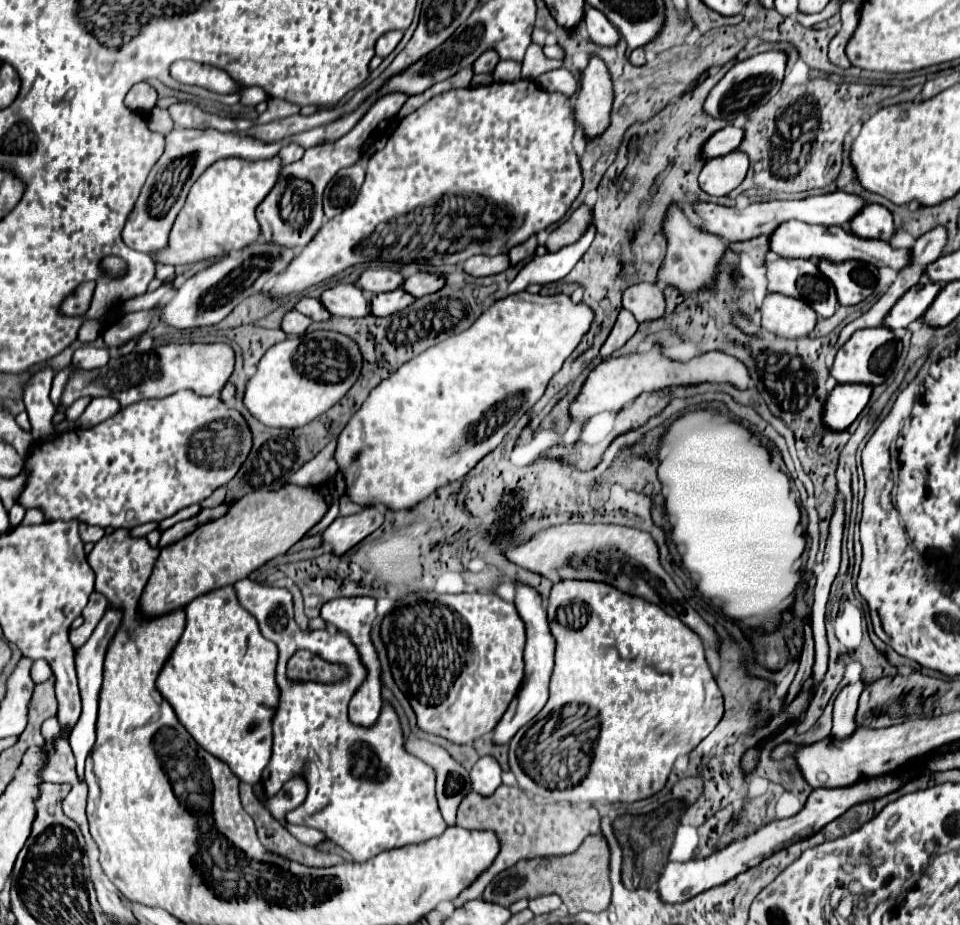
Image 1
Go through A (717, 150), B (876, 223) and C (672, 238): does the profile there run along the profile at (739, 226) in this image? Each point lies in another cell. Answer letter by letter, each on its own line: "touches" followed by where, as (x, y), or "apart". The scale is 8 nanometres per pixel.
A: apart
B: touches (854, 215)
C: touches (716, 235)

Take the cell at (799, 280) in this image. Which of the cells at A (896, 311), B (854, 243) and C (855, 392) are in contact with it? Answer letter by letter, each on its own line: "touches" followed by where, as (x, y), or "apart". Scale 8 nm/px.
A: apart
B: touches (799, 258)
C: apart

